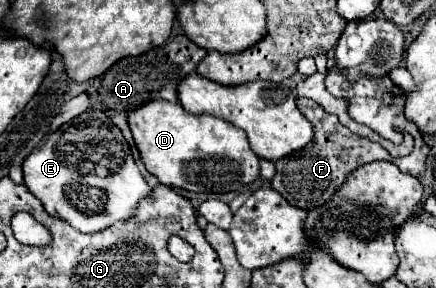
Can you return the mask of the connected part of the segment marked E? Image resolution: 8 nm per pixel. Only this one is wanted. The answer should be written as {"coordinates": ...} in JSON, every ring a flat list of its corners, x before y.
{"coordinates":[[87,110,53,132,39,150,25,158,23,176,29,192,43,202,51,216,83,234,135,218,137,204,153,190,139,172,121,130,101,110]]}

